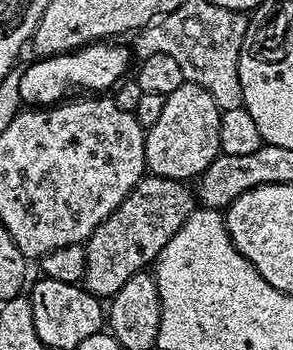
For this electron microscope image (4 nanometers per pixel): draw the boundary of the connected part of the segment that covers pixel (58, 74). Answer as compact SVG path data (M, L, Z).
M95 41L85 47L77 48L71 52L62 52L61 55L38 57L29 66L23 68L21 82L18 89L21 91L23 104L27 106L53 106L60 103L71 90L107 90L115 85L128 70L134 53L130 45L119 44L123 42Z

